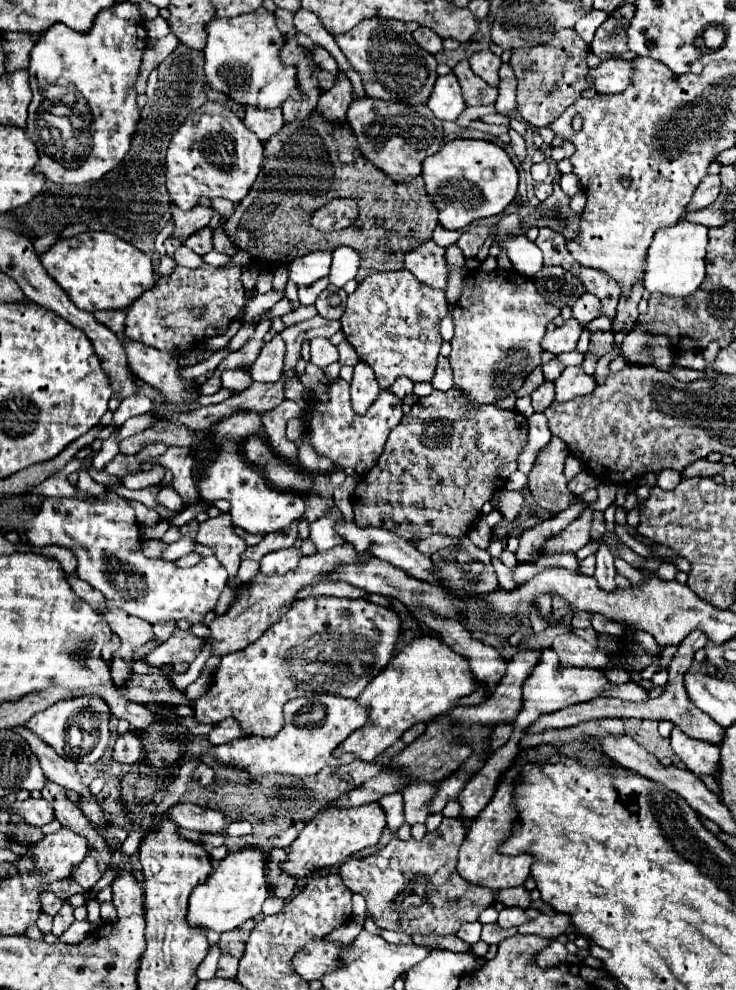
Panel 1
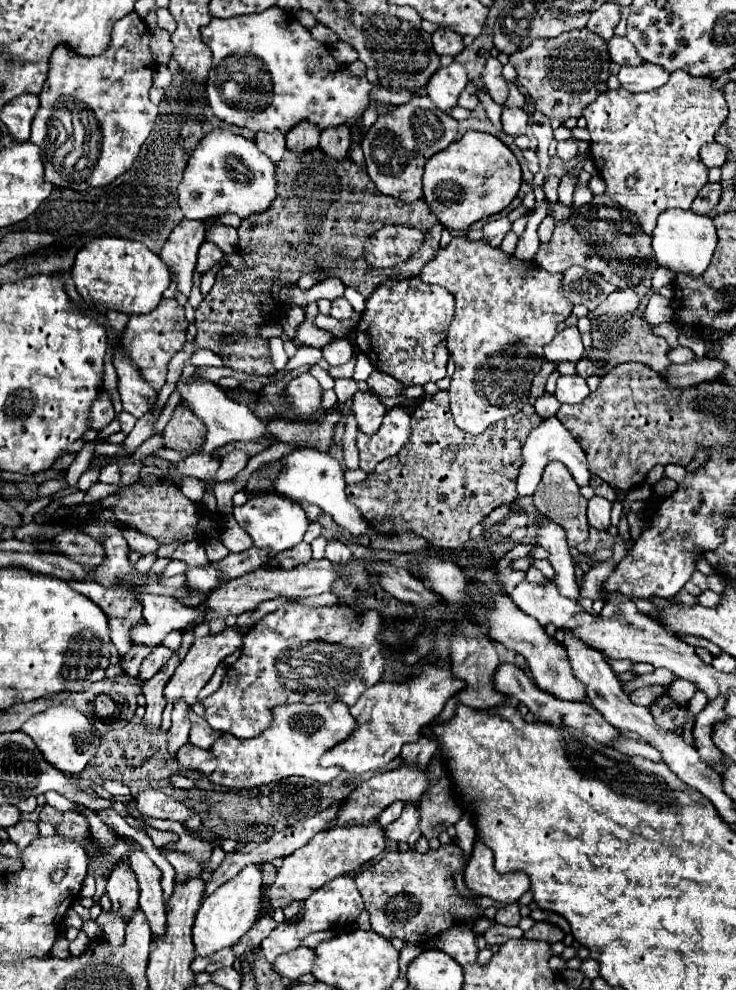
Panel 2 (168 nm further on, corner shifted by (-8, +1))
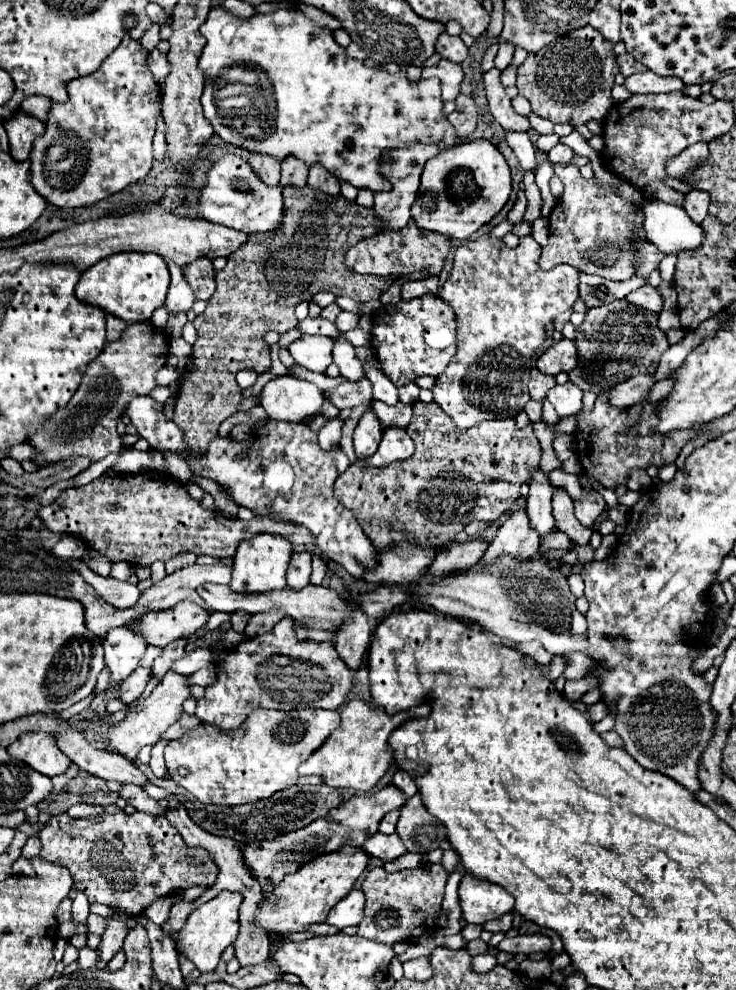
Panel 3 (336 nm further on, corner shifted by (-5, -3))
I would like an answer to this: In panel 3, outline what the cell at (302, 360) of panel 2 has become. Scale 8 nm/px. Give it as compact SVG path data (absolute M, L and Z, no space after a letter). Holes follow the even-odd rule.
M360 328L342 333L342 335L344 335L354 347L364 346L369 348L371 346L371 336L369 335L369 333L363 331Z

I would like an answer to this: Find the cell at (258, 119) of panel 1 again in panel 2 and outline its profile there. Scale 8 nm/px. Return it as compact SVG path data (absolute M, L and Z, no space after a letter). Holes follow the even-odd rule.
M275 130L273 133L260 131L255 135L255 143L265 155L269 155L273 164L277 164L285 152L285 133L281 133L279 130Z

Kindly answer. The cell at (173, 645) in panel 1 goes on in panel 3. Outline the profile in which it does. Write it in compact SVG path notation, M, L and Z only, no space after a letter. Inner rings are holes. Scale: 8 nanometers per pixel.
M138 667L138 669L120 685L120 697L118 697L118 699L120 699L124 705L130 705L132 701L136 701L136 699L142 695L142 691L144 691L146 683L150 681L150 677L152 677L150 669Z

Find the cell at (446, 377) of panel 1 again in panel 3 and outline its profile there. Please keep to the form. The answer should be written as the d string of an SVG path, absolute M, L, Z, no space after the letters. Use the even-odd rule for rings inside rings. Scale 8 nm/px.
M374 401L372 411L376 411L376 417L378 417L382 429L388 429L388 427L402 427L404 429L412 417L412 405L404 405L404 403L396 403L394 407L390 407L386 403Z

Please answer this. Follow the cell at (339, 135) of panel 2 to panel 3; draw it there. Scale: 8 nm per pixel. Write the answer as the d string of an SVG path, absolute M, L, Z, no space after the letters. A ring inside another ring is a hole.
M314 165L310 169L308 185L310 185L310 189L326 193L330 197L338 197L340 195L340 183L338 183L338 179L334 175L330 175L322 165Z

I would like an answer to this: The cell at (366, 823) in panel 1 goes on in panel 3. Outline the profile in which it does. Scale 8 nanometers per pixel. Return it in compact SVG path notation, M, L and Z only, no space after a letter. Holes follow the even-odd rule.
M342 847L336 853L312 859L296 873L286 875L282 885L278 885L270 897L260 901L256 909L256 923L260 929L266 929L266 933L274 933L278 937L286 937L288 933L302 933L308 931L314 923L324 923L332 905L350 893L366 865L368 855L356 847Z

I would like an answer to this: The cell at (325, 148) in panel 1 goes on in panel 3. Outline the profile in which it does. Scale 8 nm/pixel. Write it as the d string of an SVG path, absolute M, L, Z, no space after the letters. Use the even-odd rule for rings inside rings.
M284 187L284 223L274 233L254 233L250 235L248 243L242 245L236 253L228 257L228 265L224 271L216 273L216 293L208 301L206 311L194 319L194 327L198 331L198 339L192 347L192 361L194 371L192 375L184 373L178 381L178 395L176 395L176 409L174 409L174 423L186 435L186 445L192 455L204 453L208 449L210 439L218 435L218 427L224 419L236 413L238 403L242 401L240 387L234 381L234 373L240 369L254 369L264 373L270 369L270 347L264 343L266 331L284 333L296 327L298 319L294 319L294 307L302 301L312 299L312 295L320 291L330 291L334 295L346 295L356 301L370 301L380 299L382 293L390 285L396 283L392 277L372 277L372 275L356 275L350 273L344 265L346 251L376 233L380 233L380 219L374 215L372 209L360 207L356 203L348 203L344 197L330 197L326 193L316 193L310 187Z

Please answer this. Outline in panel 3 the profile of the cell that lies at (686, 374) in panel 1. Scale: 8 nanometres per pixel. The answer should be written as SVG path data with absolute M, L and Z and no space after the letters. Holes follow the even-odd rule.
M626 299L612 301L610 305L600 305L586 311L584 323L576 327L576 349L578 367L572 369L570 381L582 391L600 393L614 385L616 379L632 377L638 373L654 373L658 369L662 353L670 347L666 335L658 327L658 313L638 309ZM646 319L646 323L642 323ZM648 325L648 327L644 327Z

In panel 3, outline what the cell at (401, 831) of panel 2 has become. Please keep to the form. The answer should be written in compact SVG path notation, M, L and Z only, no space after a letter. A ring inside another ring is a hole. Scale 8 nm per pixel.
M376 833L362 845L362 849L364 849L364 853L368 853L368 857L382 859L384 863L394 861L406 853L406 847L402 845L402 841L398 837L394 837L394 833L392 835Z

